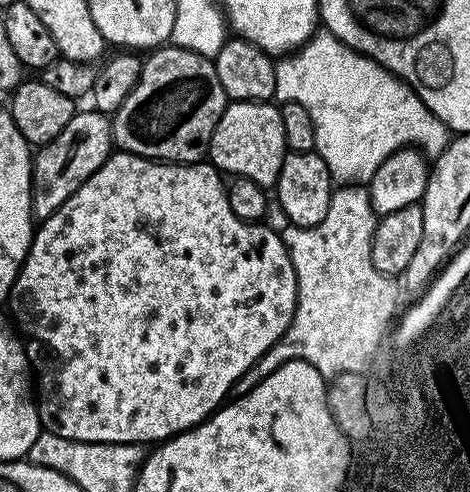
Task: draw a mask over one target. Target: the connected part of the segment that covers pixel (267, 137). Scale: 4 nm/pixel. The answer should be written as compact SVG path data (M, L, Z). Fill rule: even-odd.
M236 101L228 104L211 136L210 164L224 174L235 173L231 175L262 186L278 181L283 158L289 152L279 110L280 106L275 103Z

